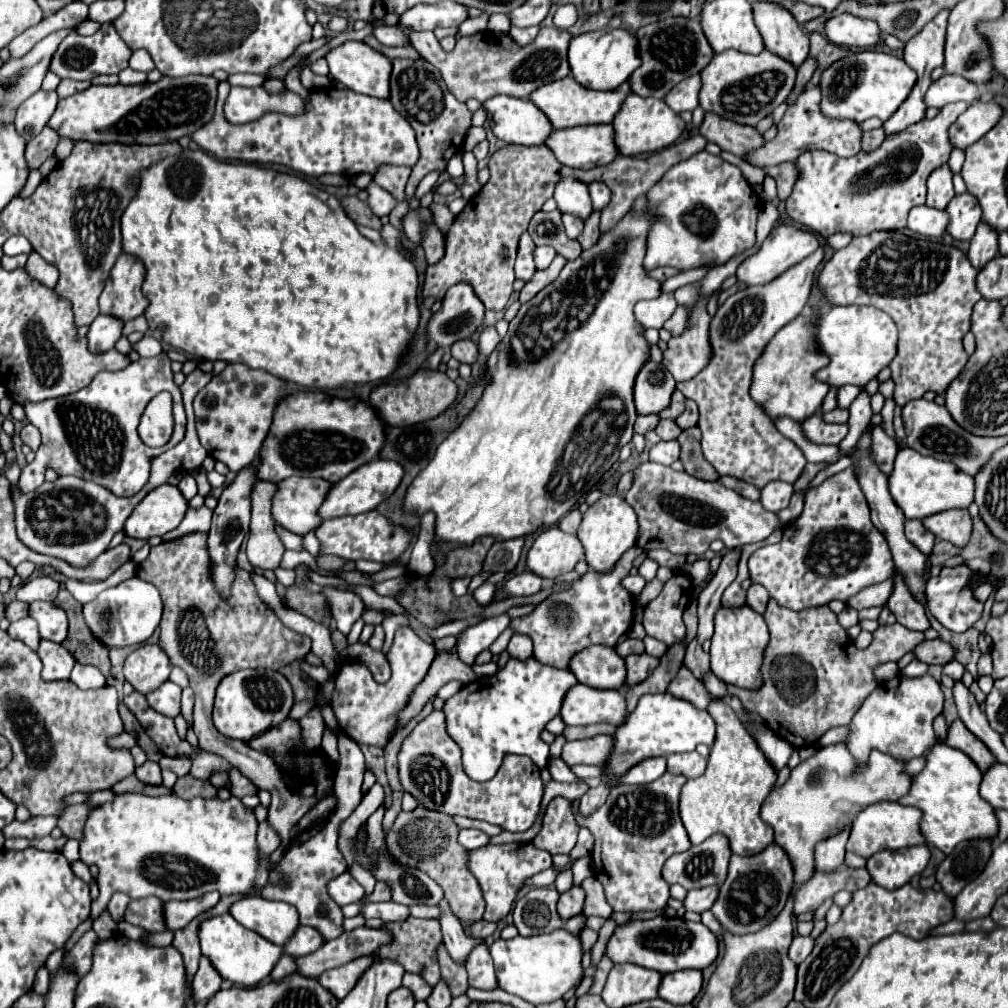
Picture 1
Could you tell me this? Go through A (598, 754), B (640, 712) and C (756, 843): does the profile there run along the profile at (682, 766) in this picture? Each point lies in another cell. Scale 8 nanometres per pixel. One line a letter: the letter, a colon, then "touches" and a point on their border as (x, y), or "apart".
A: apart
B: touches (681, 752)
C: touches (701, 773)

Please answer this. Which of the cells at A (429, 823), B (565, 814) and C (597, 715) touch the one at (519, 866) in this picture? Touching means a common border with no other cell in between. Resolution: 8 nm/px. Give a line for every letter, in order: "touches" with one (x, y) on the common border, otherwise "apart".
A: touches (476, 883)
B: touches (541, 849)
C: apart

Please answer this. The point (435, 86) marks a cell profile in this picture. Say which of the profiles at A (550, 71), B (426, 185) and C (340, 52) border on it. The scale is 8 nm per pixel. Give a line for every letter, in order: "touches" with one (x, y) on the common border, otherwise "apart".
A: touches (443, 80)
B: touches (423, 178)
C: touches (389, 78)

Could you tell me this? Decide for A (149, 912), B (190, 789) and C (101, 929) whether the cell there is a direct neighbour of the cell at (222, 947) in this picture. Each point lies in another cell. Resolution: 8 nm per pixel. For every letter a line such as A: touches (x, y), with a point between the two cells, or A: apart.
A: apart
B: apart
C: apart

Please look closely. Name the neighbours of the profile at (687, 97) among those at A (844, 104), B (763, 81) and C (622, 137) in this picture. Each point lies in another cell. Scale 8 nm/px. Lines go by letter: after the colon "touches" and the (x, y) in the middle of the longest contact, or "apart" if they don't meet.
A: apart
B: touches (700, 88)
C: touches (671, 107)

